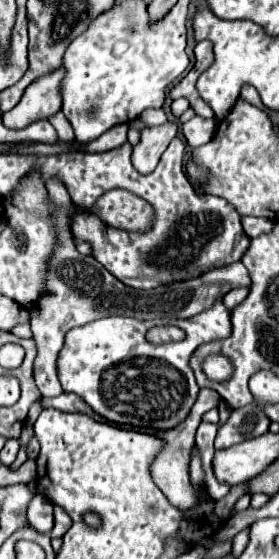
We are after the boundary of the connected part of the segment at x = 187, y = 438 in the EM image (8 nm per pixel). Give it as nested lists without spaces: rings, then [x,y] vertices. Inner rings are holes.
[[[201,388],[199,392],[199,398],[195,402],[195,406],[191,408],[187,420],[183,420],[177,428],[173,430],[155,431],[152,428],[133,428],[129,426],[129,429],[141,431],[154,436],[159,436],[163,440],[163,444],[167,444],[167,448],[163,448],[163,452],[159,452],[159,456],[155,456],[155,460],[151,462],[151,478],[155,480],[155,484],[159,486],[159,490],[167,496],[167,500],[175,506],[175,508],[183,508],[183,510],[189,510],[195,506],[195,490],[191,488],[191,480],[189,480],[189,462],[191,462],[191,448],[195,444],[195,430],[197,426],[201,424],[201,416],[211,410],[211,408],[217,408],[219,406],[219,394],[211,388]]]

